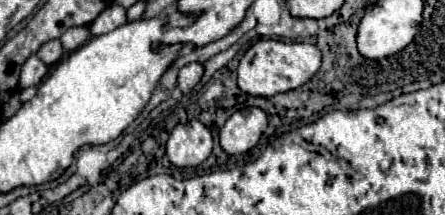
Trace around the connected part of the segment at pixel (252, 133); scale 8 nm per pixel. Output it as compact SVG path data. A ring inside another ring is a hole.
M246 108L234 112L220 130L220 146L226 154L244 154L252 150L262 132L268 126L268 118L260 108Z

